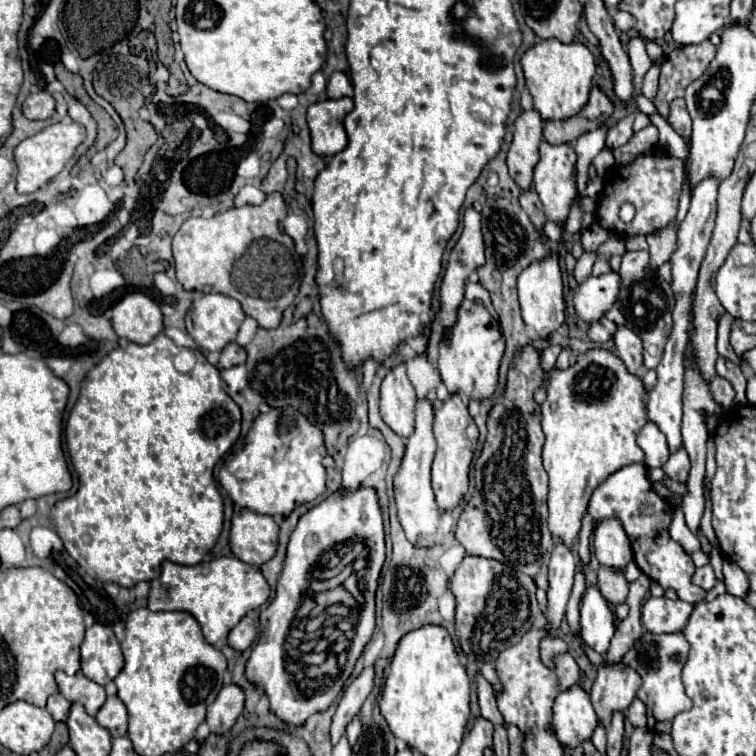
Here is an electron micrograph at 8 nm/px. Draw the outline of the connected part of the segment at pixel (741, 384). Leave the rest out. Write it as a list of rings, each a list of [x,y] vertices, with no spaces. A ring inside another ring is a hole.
[[[717,357],[715,370],[717,375],[727,379],[736,391],[735,404],[748,405],[746,400],[745,389],[747,380],[738,365],[731,361],[725,361],[723,357]]]

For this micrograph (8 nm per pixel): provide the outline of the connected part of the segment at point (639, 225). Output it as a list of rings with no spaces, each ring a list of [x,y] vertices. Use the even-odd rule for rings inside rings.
[[[641,153],[635,161],[627,165],[619,165],[609,169],[603,177],[603,191],[599,197],[599,207],[597,207],[597,219],[603,229],[609,233],[623,237],[635,237],[635,235],[651,235],[663,227],[667,227],[679,207],[679,197],[683,193],[683,181],[689,171],[689,157],[687,159],[677,159],[675,155],[669,153]],[[621,203],[633,203],[637,213],[631,223],[623,223],[619,219],[619,207]]]

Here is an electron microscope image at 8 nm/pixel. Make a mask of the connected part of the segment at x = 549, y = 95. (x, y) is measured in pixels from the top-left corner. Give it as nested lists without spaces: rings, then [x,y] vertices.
[[[541,39],[523,53],[521,65],[527,79],[527,89],[533,95],[535,109],[541,113],[543,119],[567,119],[587,103],[595,75],[595,59],[583,43]]]

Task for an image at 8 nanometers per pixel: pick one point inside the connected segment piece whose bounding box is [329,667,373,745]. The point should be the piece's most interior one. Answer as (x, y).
(350, 705)

